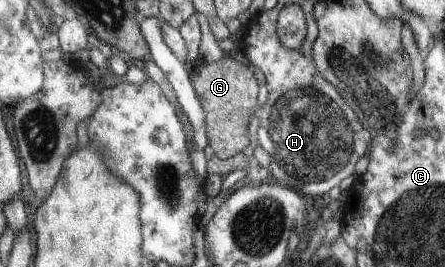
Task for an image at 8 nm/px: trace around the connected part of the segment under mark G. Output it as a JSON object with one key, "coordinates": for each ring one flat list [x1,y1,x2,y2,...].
{"coordinates":[[230,53,216,62,203,63,203,70,191,75,191,82,205,111,206,136,214,154,220,159,228,159,241,153,245,146,249,146,247,124,257,106,259,84,255,74,249,66,235,61]]}

